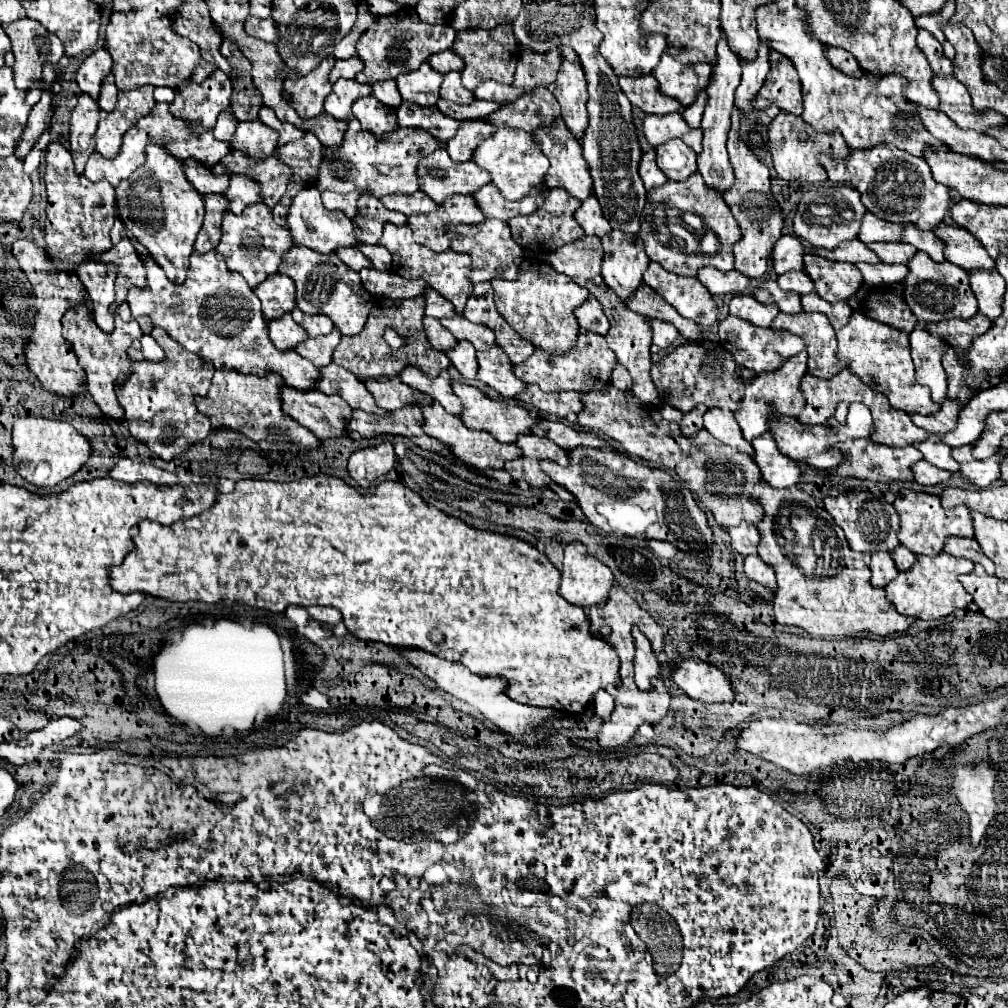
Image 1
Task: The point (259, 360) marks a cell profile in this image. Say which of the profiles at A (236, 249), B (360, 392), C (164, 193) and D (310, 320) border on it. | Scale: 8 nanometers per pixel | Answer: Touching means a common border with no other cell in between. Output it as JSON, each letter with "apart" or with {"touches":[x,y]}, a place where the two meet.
{"A":{"touches":[233,270]},"B":{"touches":[317,378]},"C":{"touches":[165,272]},"D":"apart"}

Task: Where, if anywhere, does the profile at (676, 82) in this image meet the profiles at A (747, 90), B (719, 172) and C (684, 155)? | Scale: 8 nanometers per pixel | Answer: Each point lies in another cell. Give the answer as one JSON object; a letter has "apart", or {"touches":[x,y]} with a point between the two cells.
{"A":"apart","B":{"touches":[708,77]},"C":"apart"}

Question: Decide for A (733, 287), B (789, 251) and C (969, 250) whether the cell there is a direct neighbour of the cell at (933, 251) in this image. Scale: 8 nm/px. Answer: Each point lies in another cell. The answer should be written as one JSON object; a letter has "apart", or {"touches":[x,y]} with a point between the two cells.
{"A":"apart","B":"apart","C":{"touches":[943,243]}}

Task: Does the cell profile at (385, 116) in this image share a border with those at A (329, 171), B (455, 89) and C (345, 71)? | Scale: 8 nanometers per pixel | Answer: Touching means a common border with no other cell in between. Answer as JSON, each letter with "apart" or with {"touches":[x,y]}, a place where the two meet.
{"A":{"touches":[371,131]},"B":"apart","C":"apart"}

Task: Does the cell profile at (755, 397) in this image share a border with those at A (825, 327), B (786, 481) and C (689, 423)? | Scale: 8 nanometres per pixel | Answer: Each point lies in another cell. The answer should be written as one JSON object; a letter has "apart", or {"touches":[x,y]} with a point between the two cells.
{"A":{"touches":[806,361]},"B":{"touches":[760,435]},"C":"apart"}

